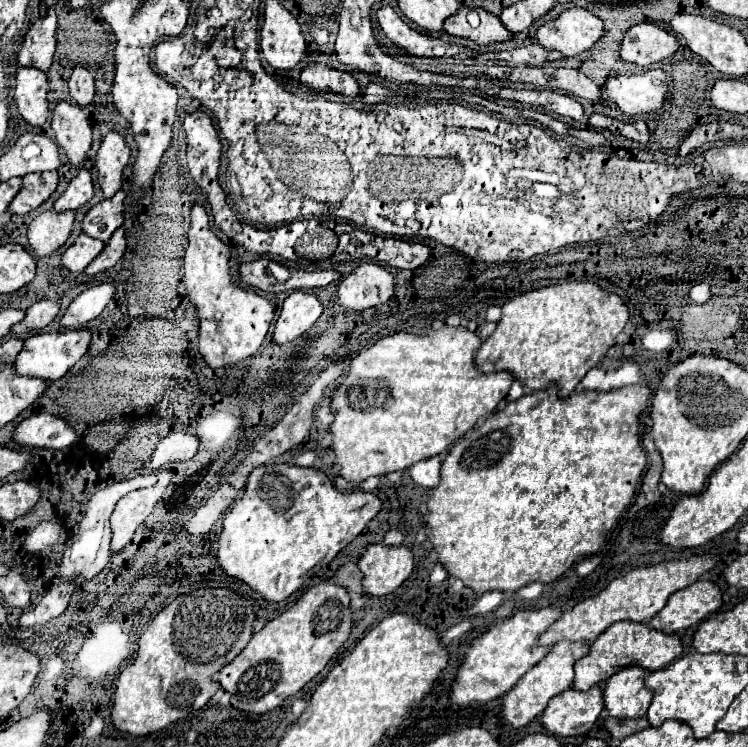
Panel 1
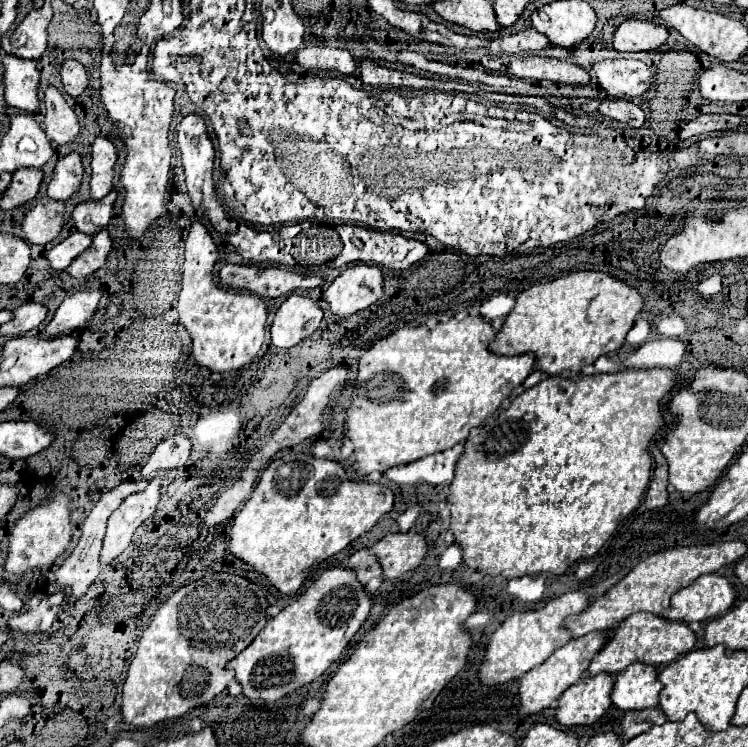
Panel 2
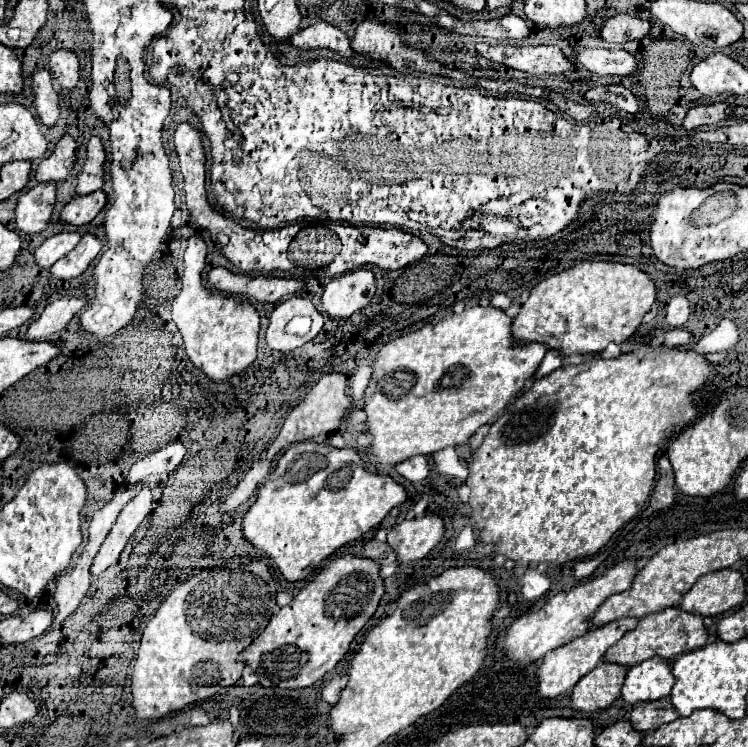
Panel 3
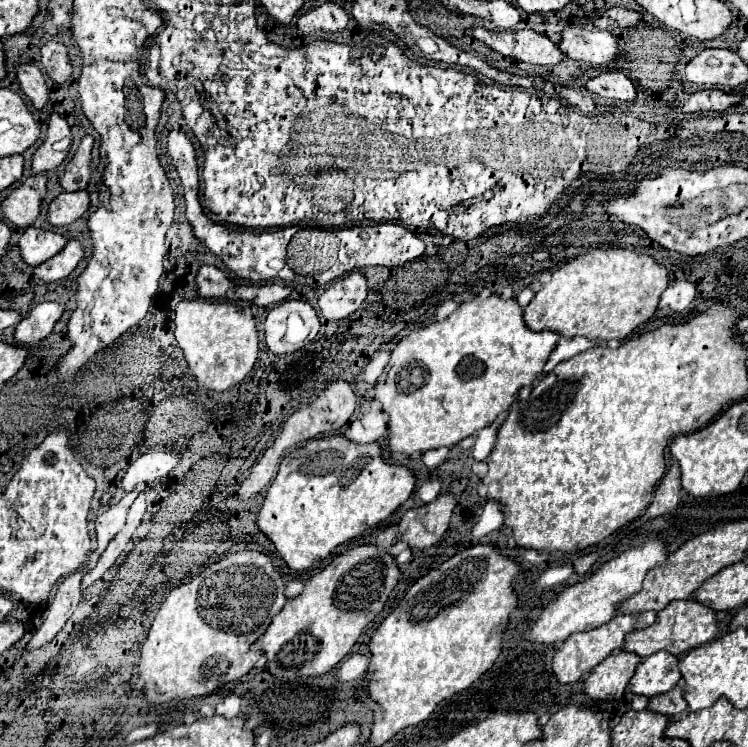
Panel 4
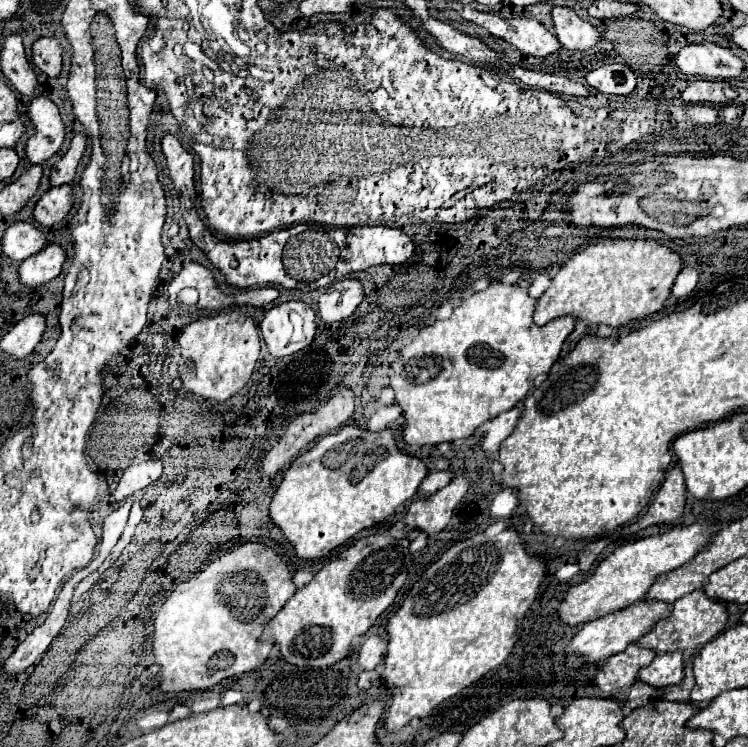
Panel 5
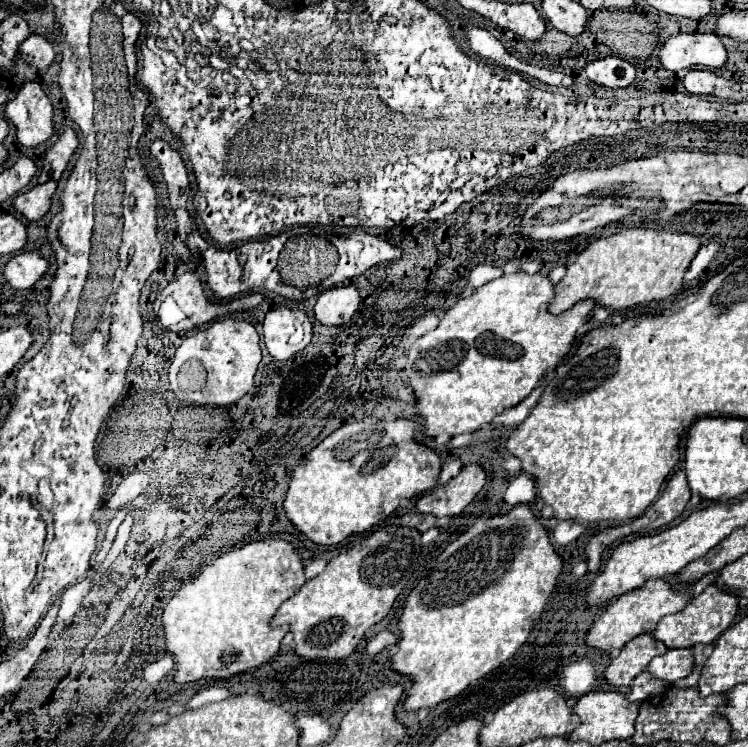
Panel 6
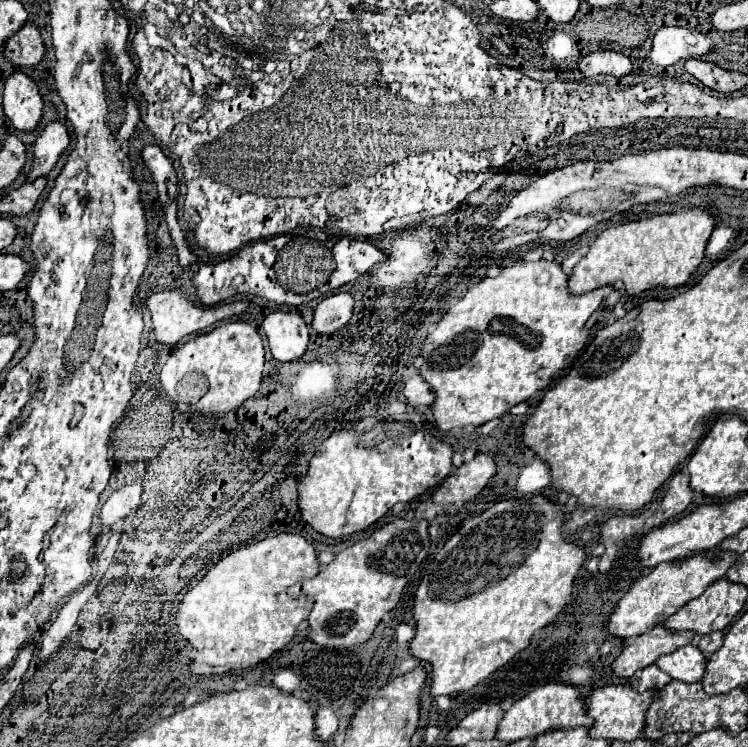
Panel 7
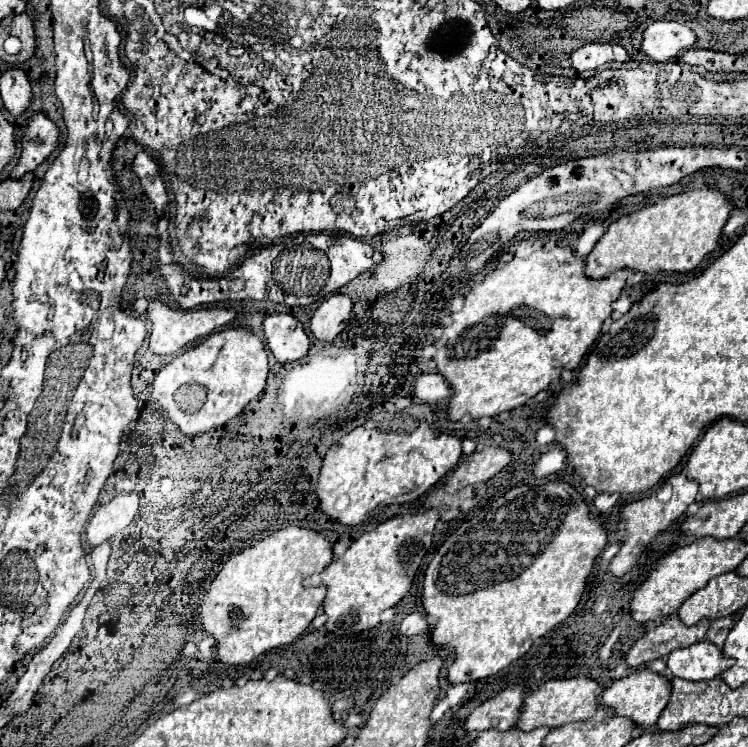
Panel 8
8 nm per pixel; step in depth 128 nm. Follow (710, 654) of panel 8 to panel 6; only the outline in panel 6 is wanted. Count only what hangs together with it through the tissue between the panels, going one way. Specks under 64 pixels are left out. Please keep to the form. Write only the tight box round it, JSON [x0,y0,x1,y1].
[648,648,694,684]

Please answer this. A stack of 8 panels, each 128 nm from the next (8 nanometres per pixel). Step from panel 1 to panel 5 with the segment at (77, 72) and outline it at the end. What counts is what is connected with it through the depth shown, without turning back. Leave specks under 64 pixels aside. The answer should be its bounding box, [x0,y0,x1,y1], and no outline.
[32,38,62,76]

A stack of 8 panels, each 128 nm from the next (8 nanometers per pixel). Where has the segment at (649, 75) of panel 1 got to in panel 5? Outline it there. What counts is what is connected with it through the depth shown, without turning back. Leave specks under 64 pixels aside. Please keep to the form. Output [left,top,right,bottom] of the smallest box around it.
[552,6,600,50]

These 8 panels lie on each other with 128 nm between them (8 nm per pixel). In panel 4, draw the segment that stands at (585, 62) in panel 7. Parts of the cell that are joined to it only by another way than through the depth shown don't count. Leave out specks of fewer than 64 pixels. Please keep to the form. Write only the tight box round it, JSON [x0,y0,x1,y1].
[586,70,636,100]

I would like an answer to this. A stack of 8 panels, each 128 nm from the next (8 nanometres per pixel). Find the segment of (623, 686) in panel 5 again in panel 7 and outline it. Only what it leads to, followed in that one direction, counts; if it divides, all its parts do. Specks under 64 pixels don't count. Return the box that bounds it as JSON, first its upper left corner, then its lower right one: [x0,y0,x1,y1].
[614,626,694,678]

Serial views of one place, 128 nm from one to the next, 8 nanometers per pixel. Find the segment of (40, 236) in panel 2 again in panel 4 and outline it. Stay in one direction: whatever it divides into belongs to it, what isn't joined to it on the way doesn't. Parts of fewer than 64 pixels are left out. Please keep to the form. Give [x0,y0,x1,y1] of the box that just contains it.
[2,174,46,228]

